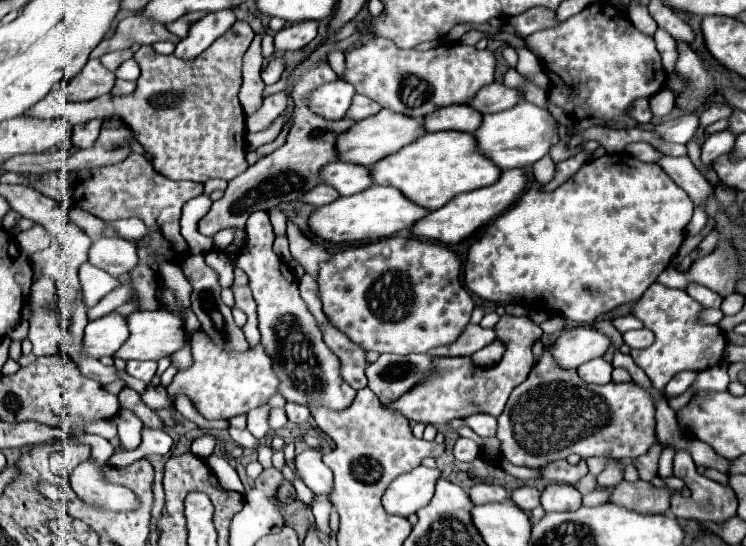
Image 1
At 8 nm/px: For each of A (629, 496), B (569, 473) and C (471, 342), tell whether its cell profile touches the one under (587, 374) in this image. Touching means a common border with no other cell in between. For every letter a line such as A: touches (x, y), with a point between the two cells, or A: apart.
A: apart
B: apart
C: apart

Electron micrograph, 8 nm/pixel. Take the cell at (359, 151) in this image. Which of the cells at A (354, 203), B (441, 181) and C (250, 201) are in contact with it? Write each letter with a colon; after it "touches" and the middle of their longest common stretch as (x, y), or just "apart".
A: apart
B: touches (399, 150)
C: touches (339, 136)

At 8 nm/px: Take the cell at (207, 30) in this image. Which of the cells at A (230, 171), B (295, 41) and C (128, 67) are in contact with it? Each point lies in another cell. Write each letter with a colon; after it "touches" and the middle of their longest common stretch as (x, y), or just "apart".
A: touches (207, 47)
B: apart
C: apart

